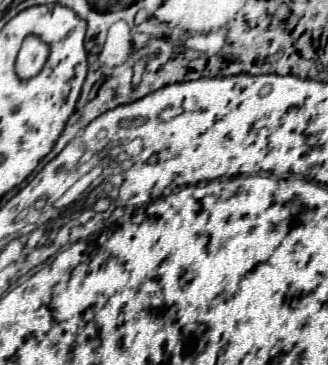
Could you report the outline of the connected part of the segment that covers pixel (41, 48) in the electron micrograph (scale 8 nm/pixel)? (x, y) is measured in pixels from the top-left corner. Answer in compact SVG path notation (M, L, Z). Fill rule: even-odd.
M29 34L23 40L23 46L17 54L17 76L19 78L33 78L35 74L39 74L39 70L43 68L43 64L47 62L49 56L49 46L35 34Z

